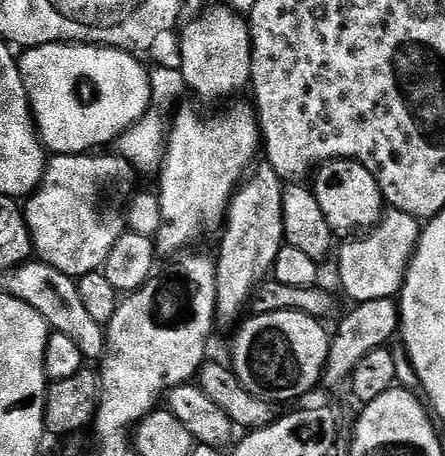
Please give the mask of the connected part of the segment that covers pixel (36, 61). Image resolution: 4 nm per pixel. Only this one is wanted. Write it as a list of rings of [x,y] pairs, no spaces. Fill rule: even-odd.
[[[45,44],[27,48],[17,57],[18,69],[30,98],[38,135],[51,153],[93,153],[101,144],[113,145],[150,108],[150,72],[133,52],[96,44]]]

